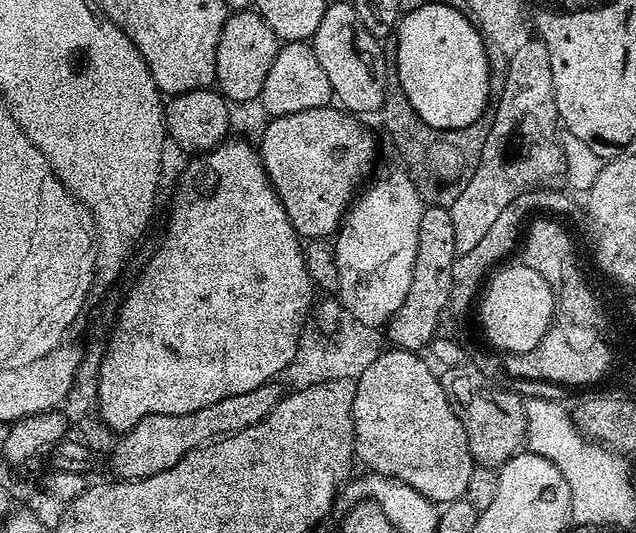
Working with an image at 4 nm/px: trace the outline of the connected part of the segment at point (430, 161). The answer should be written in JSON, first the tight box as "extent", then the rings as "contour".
{"extent":[380,38,493,202],"contour":[[[390,38],[383,39],[382,53],[386,59],[386,89],[384,90],[384,102],[380,109],[382,124],[386,127],[386,132],[390,135],[390,140],[394,143],[395,150],[402,155],[403,162],[407,164],[403,165],[408,169],[414,183],[417,184],[419,193],[426,198],[431,196],[434,199],[431,201],[434,202],[441,201],[438,200],[441,196],[446,196],[445,198],[453,197],[460,190],[464,190],[464,186],[468,186],[468,178],[472,178],[472,174],[476,170],[479,147],[486,141],[488,130],[492,128],[493,107],[488,106],[476,122],[472,122],[463,128],[433,128],[428,126],[428,122],[424,122],[416,114],[416,110],[412,110],[412,106],[408,102],[408,98],[398,81],[397,43]]]}

